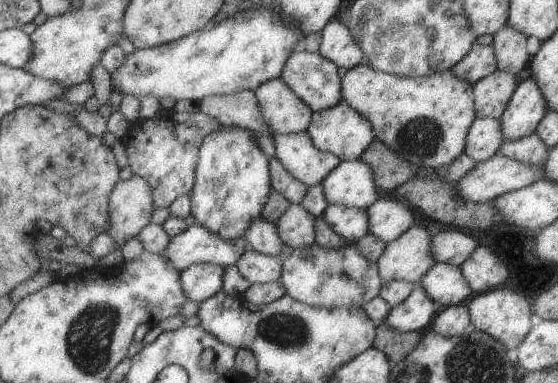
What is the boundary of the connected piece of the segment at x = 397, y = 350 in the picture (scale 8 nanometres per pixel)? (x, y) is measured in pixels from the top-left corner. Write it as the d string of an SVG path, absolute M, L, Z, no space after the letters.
M376 323L375 336L372 348L384 353L392 364L402 361L417 345L420 339L420 333L395 332L387 328L384 324Z

